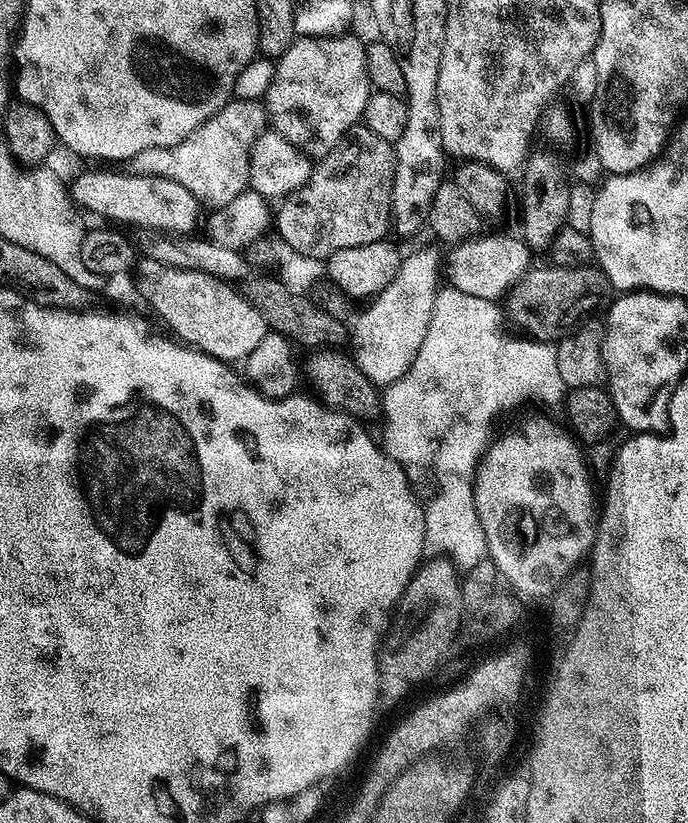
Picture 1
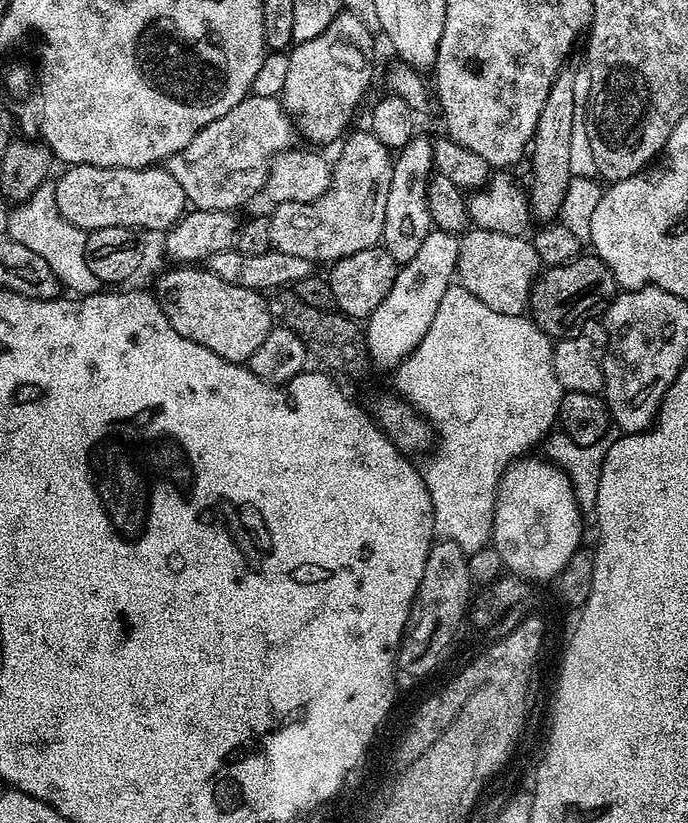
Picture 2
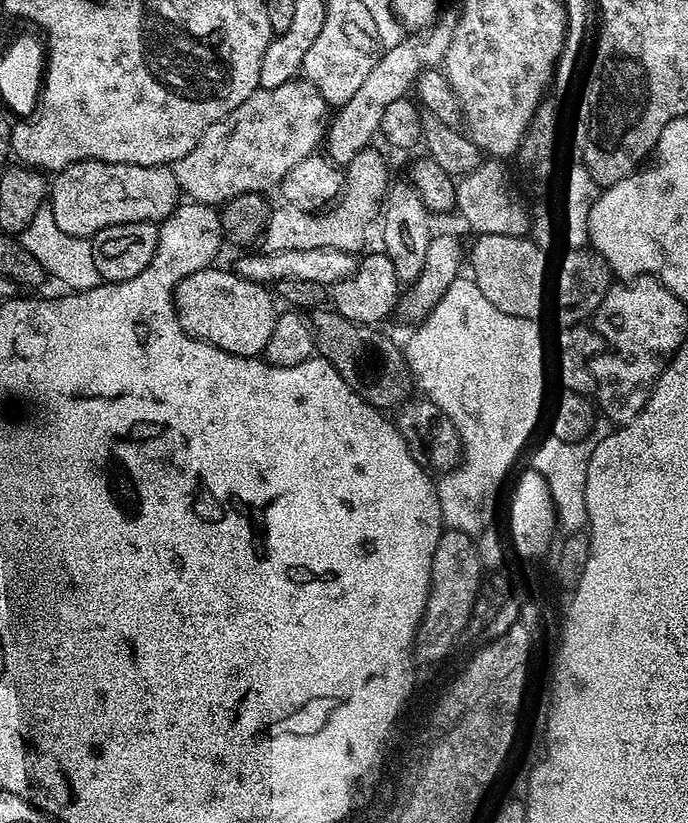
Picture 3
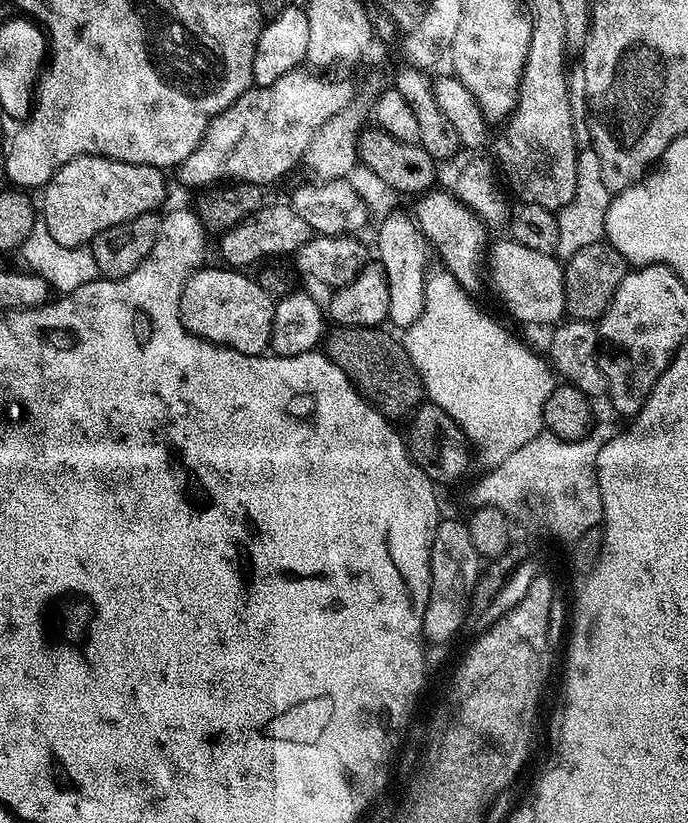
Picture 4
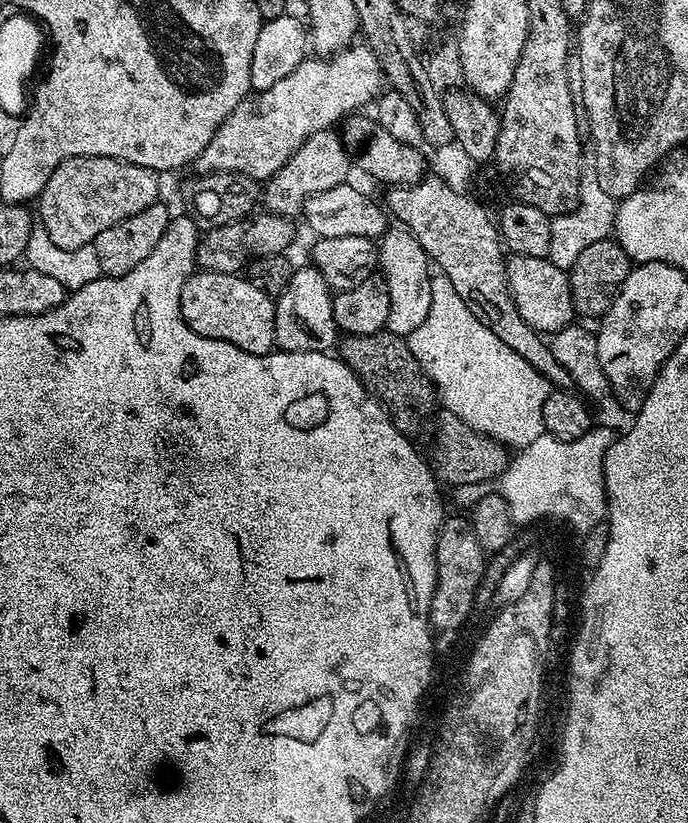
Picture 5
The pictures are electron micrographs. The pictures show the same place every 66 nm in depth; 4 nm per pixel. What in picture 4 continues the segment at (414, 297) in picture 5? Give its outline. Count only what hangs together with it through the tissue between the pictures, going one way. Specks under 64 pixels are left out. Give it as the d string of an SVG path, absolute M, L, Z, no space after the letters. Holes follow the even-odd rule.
M395 210L378 229L378 263L386 274L387 289L390 291L390 310L388 320L390 324L398 326L397 329L408 328L425 308L425 282L427 280L426 250L428 243L418 223L408 213Z

